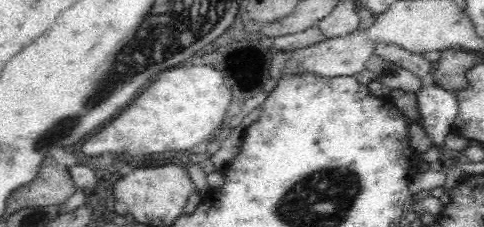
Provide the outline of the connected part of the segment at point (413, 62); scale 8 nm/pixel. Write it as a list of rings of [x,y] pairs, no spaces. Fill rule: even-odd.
[[[378,43],[373,48],[373,54],[405,68],[419,79],[428,78],[430,68],[432,68],[432,64],[422,55],[412,54],[410,51],[404,50],[404,47],[392,43]]]

